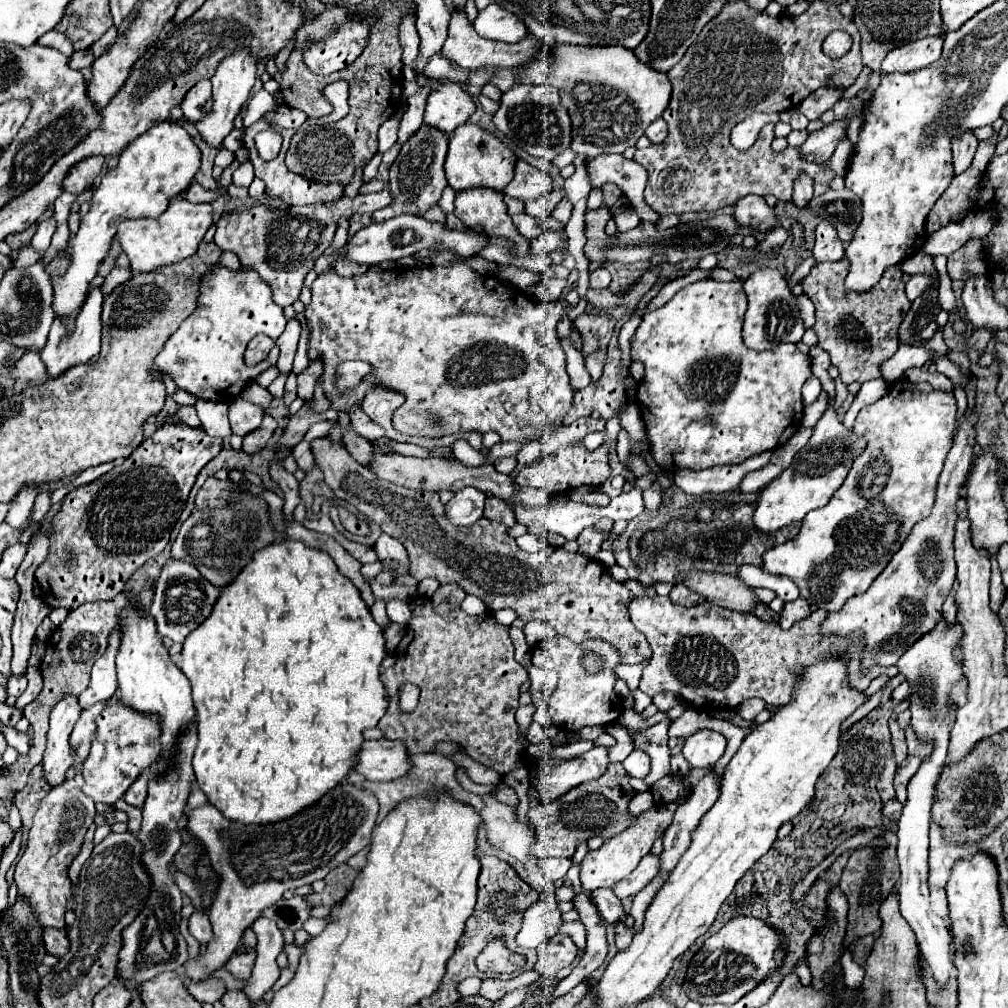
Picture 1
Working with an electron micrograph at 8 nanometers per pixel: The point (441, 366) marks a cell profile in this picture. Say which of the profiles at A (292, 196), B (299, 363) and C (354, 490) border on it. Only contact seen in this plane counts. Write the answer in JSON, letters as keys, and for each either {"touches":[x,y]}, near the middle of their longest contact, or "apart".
{"A":"apart","B":{"touches":[308,340]},"C":"apart"}

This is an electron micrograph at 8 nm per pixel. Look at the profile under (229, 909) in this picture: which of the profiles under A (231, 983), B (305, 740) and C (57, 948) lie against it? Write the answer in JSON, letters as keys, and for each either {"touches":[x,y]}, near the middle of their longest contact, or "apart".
{"A":{"touches":[216,970]},"B":{"touches":[280,819]},"C":"apart"}

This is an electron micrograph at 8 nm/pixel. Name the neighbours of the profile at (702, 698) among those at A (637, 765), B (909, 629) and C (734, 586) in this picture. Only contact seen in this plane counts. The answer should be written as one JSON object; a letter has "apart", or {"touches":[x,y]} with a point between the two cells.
{"A":"apart","B":{"touches":[863,650]},"C":{"touches":[727,608]}}

